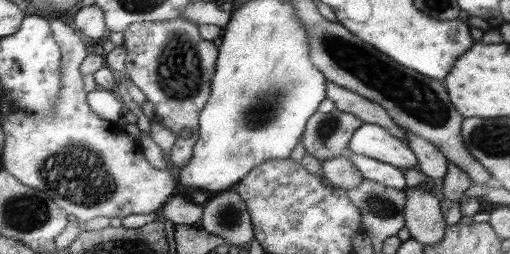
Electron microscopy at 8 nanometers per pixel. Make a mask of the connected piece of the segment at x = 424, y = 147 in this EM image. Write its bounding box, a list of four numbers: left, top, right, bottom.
[405,131,449,183]

